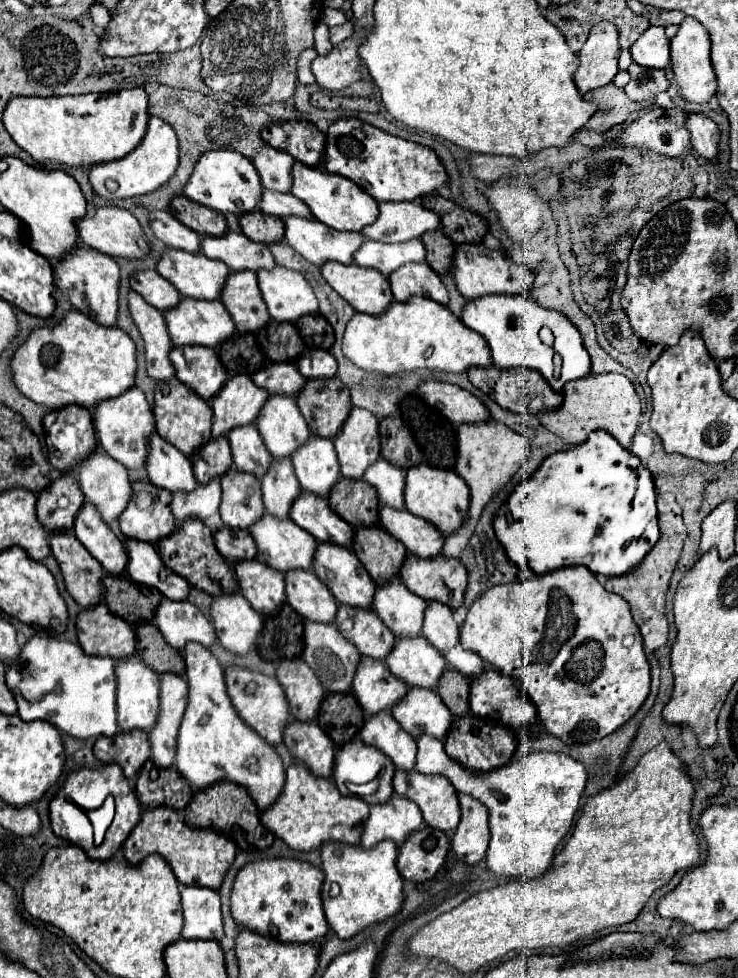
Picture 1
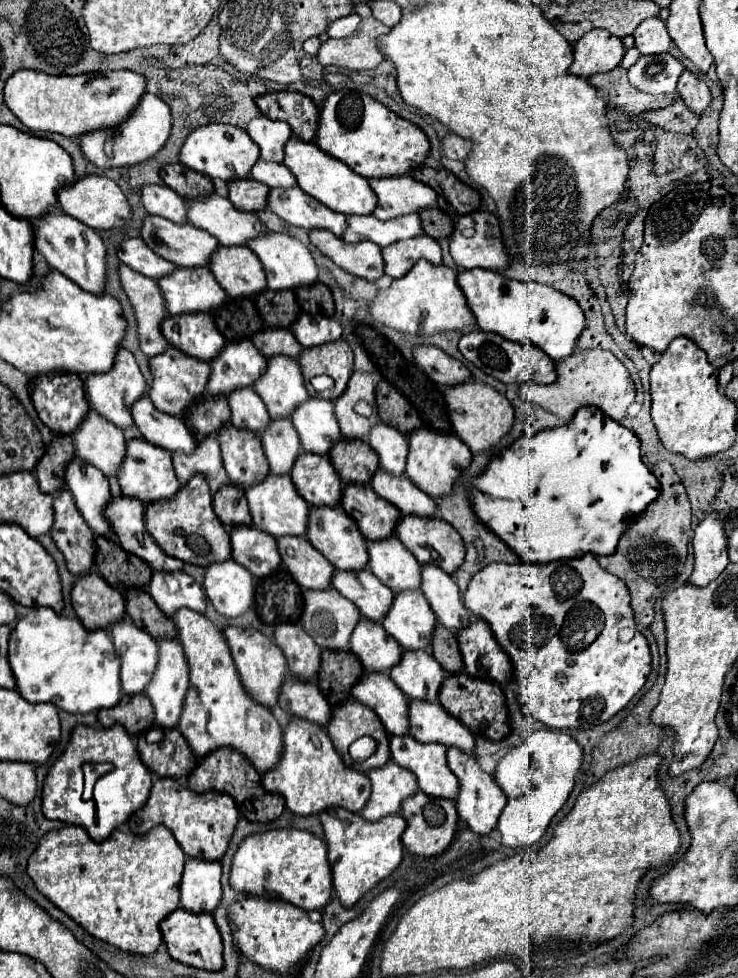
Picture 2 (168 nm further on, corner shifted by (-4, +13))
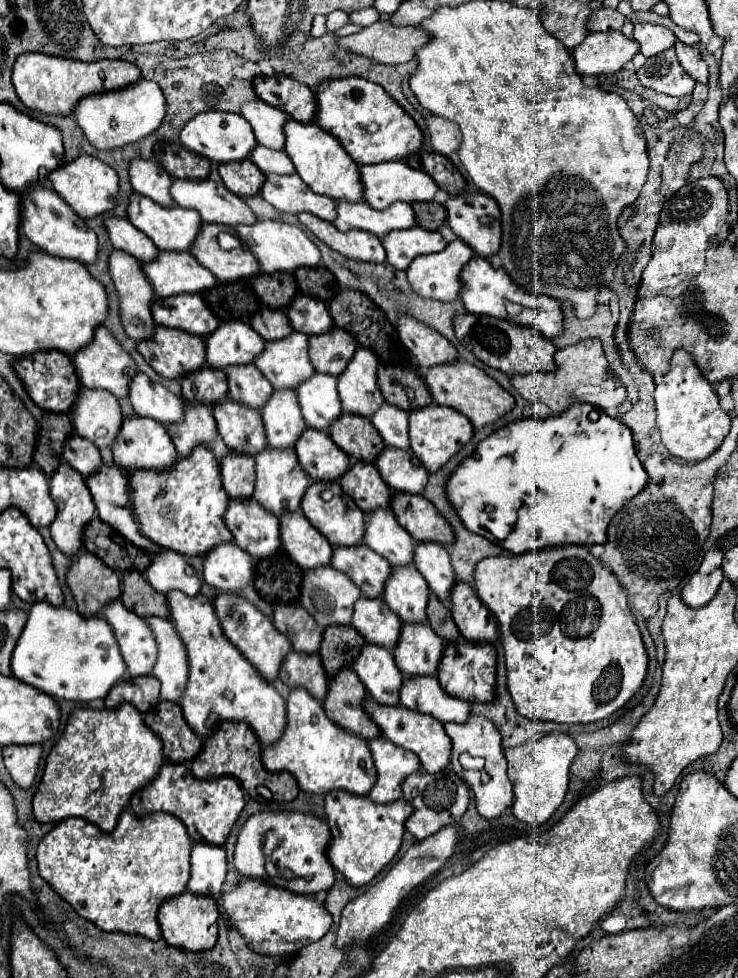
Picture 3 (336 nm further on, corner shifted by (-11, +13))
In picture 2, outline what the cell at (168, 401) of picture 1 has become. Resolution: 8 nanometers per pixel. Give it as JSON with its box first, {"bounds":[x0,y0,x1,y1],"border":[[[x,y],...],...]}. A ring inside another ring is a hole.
{"bounds":[149,346,211,418],"border":[[[169,346],[167,352],[151,358],[151,372],[153,372],[153,386],[149,390],[151,402],[161,412],[183,418],[185,410],[189,410],[195,402],[199,402],[203,398],[205,386],[211,376],[209,370],[211,370],[211,366],[207,362],[201,362],[197,358],[187,358],[187,354]]]}

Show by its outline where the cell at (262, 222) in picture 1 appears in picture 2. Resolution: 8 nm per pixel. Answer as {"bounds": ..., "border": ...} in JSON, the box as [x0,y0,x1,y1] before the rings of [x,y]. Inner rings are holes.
{"bounds":[229,178,269,212],"border":[[[251,178],[229,182],[229,200],[237,210],[243,212],[259,212],[267,208],[267,192],[269,188]]]}

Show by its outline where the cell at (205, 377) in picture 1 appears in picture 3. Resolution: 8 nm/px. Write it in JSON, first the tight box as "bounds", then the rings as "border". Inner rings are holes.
{"bounds":[150,294,218,336],"border":[[[178,294],[178,298],[154,298],[150,304],[156,324],[186,330],[196,336],[214,332],[218,320],[198,294]]]}

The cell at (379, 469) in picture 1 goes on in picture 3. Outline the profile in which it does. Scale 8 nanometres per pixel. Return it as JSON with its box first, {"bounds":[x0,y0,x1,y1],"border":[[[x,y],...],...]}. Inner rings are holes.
{"bounds":[372,404,408,450],"border":[[[382,404],[378,414],[372,414],[372,424],[378,428],[386,446],[408,450],[408,412],[396,410],[396,406]]]}

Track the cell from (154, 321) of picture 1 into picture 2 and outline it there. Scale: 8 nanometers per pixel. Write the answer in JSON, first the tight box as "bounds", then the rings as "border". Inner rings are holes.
{"bounds":[119,264,169,358],"border":[[[125,264],[119,266],[119,276],[139,322],[141,350],[149,358],[163,354],[169,348],[169,342],[163,338],[161,324],[169,314],[157,282],[131,270]]]}

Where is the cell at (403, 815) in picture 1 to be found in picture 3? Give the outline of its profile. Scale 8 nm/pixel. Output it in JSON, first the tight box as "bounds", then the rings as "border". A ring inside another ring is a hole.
{"bounds":[368,734,420,804],"border":[[[382,734],[368,744],[376,764],[376,784],[368,796],[378,804],[394,802],[402,796],[402,780],[420,770],[420,760],[414,752],[394,746]]]}

